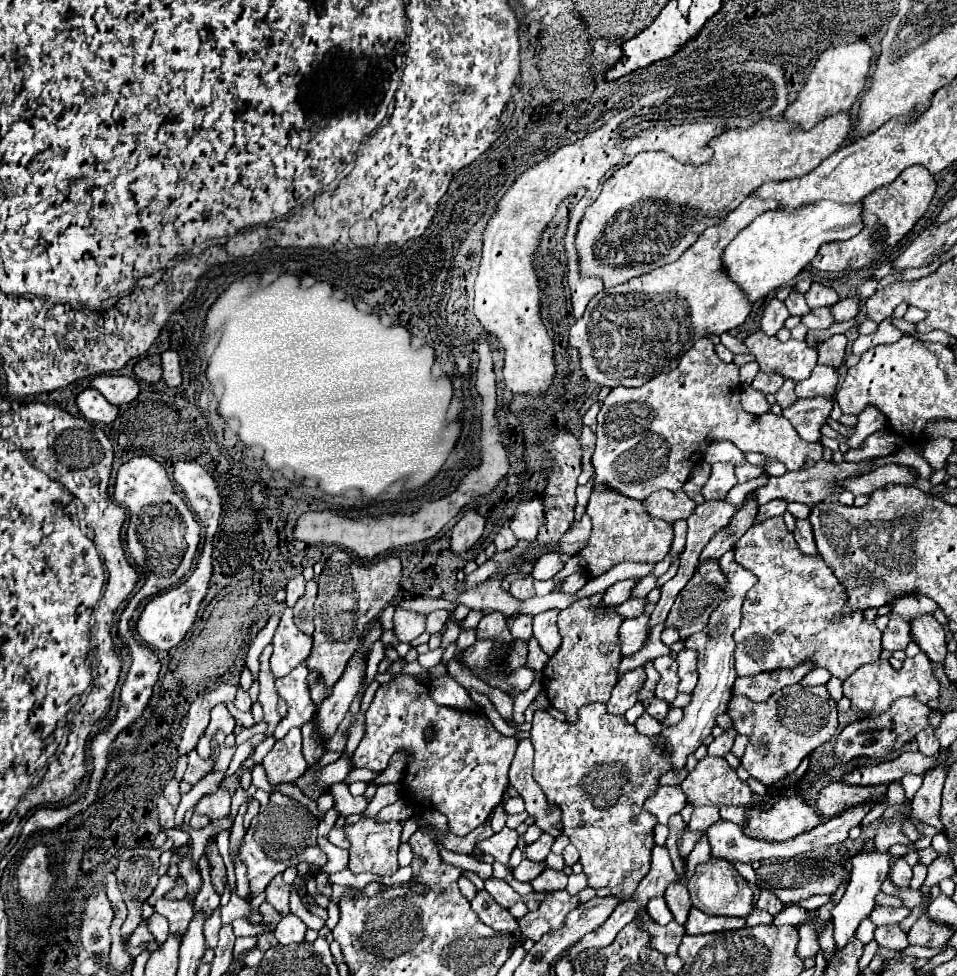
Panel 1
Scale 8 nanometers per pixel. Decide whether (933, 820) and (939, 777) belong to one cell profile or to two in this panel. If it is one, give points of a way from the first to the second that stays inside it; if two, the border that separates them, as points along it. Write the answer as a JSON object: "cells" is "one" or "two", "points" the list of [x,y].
{"cells":"one","points":[[932,801]]}

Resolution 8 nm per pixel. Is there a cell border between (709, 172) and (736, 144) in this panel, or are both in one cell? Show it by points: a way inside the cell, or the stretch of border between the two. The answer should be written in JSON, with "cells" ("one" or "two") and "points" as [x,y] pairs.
{"cells":"one","points":[[724,163]]}

